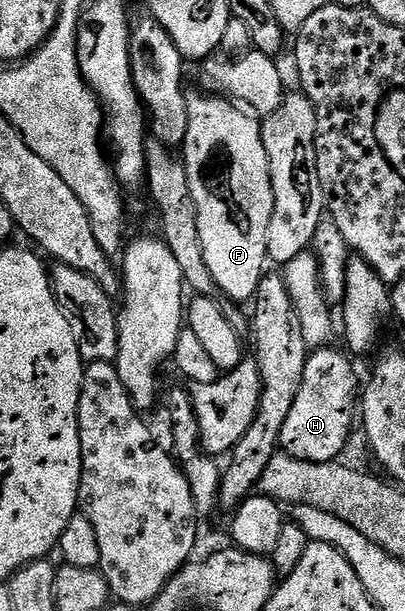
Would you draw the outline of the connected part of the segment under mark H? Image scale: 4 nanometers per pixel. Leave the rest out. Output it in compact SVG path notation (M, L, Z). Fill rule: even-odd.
M317 347L310 352L299 395L295 395L287 423L283 423L280 452L300 461L337 461L353 433L353 416L356 418L359 413L357 373L344 352L341 354L339 350L329 348Z

